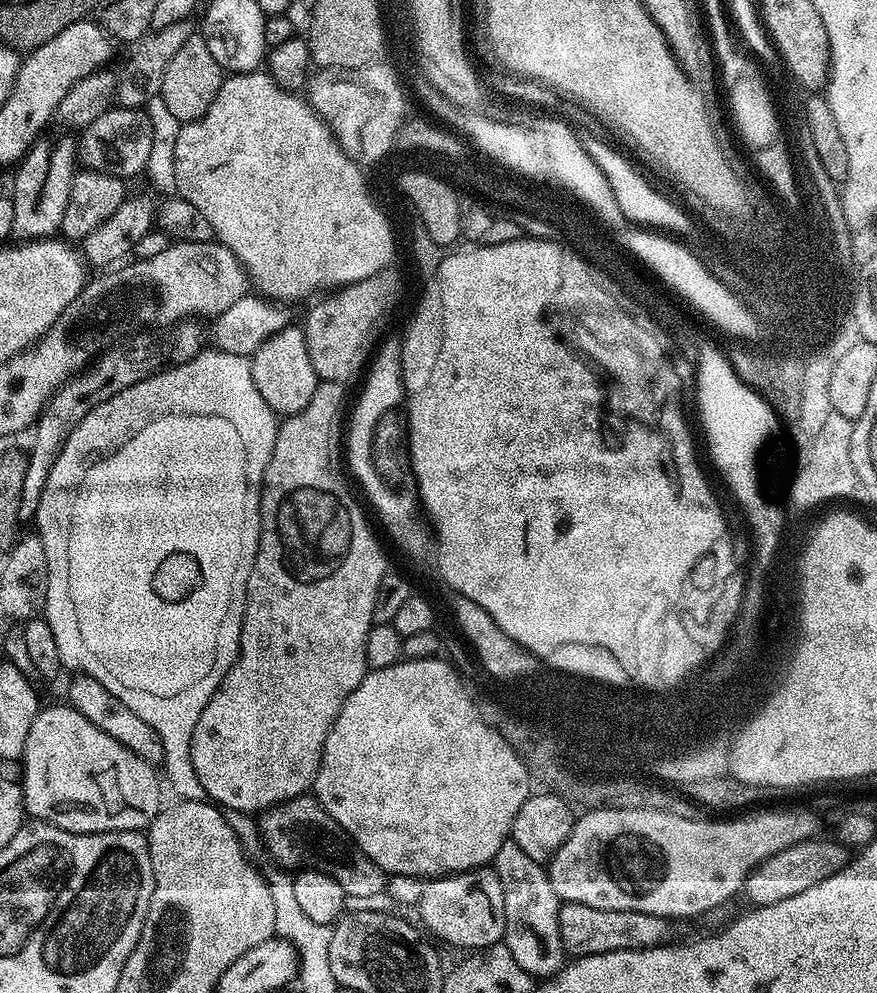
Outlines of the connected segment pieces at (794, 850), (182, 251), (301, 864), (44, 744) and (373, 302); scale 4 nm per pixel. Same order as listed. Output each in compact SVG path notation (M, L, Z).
M813 838L802 843L796 843L776 855L772 855L755 868L746 878L742 889L742 896L749 900L749 905L765 907L774 905L784 898L792 898L795 894L802 894L811 886L824 882L840 872L850 862L849 849L834 838L820 840Z
M181 240L169 243L168 248L162 250L162 254L154 254L154 258L149 260L148 275L162 282L162 290L173 294L174 312L181 313L185 318L215 318L250 292L248 273L244 271L240 259L225 244L219 242L203 244L193 240Z
M305 794L288 800L284 804L275 804L259 817L260 840L268 847L267 855L275 860L285 870L315 870L330 874L342 886L345 896L366 898L369 894L385 891L386 873L379 868L364 851L352 840L352 836L345 828L320 805L315 795Z
M61 702L54 708L48 706L41 707L40 713L34 718L30 726L30 734L26 734L26 746L24 747L24 759L22 761L22 787L24 789L24 811L33 821L53 824L67 832L74 833L94 833L94 832L124 832L143 831L147 829L148 823L152 821L160 812L162 801L160 801L160 780L156 777L157 769L153 765L147 764L138 754L126 750L122 742L114 742L106 730L98 730L94 722L87 718L82 718L78 710L74 710L67 703Z
M399 267L386 269L376 276L362 278L353 284L337 287L331 294L325 295L328 296L325 300L318 301L309 310L308 317L302 321L302 327L306 338L306 346L310 350L310 362L320 380L329 380L330 382L347 385L348 380L354 379L360 371L359 376L365 371L366 365L378 344L376 335L383 330L384 323L388 320L388 311L400 300L400 273L401 269Z

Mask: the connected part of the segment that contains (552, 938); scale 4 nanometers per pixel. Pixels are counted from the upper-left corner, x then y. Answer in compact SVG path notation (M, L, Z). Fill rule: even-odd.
M509 838L504 841L504 847L498 850L494 871L502 882L502 894L506 898L506 930L502 944L514 956L514 961L532 977L556 976L566 964L566 949L560 929L562 901L550 882L545 865L530 858L522 846Z

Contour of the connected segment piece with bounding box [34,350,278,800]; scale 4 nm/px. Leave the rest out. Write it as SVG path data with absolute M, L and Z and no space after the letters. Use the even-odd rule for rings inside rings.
M205 350L199 352L195 358L185 364L177 364L150 375L144 380L144 400L140 400L140 432L144 436L136 436L124 452L116 456L116 460L108 460L108 464L100 464L96 470L84 474L84 482L80 476L80 482L76 486L60 486L60 480L44 479L44 488L40 491L40 499L34 509L38 533L45 547L46 562L48 563L48 589L45 592L43 615L46 617L50 630L54 630L54 643L58 645L61 665L68 666L72 663L76 670L94 677L110 694L114 694L142 722L150 722L150 726L162 738L162 750L164 751L163 767L168 768L168 780L172 788L177 792L180 800L205 799L202 782L198 782L198 774L194 774L194 762L190 758L190 746L194 738L194 726L198 726L198 718L202 710L206 710L206 702L218 690L218 686L224 681L224 675L232 669L233 658L240 653L240 635L242 634L242 618L247 605L247 590L250 574L255 566L257 548L260 545L260 489L264 486L264 471L274 454L274 442L276 441L276 429L278 417L270 406L258 394L254 386L251 363L245 357L236 356L234 353L224 353L217 350ZM202 468L206 468L206 490L218 488L214 500L218 506L222 502L226 508L210 508L210 510L224 510L224 518L212 518L208 520L208 514L200 520L200 510L204 510L200 502L200 476Z

